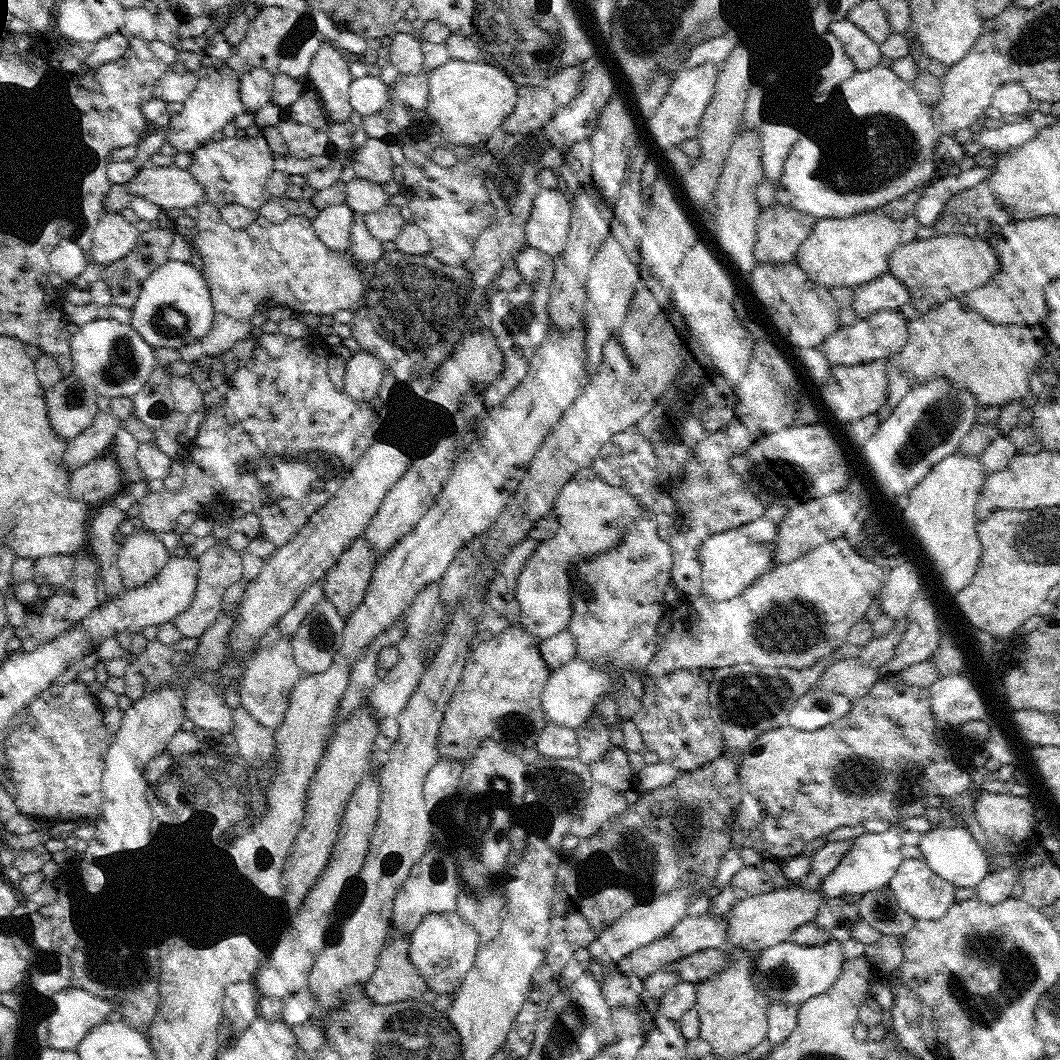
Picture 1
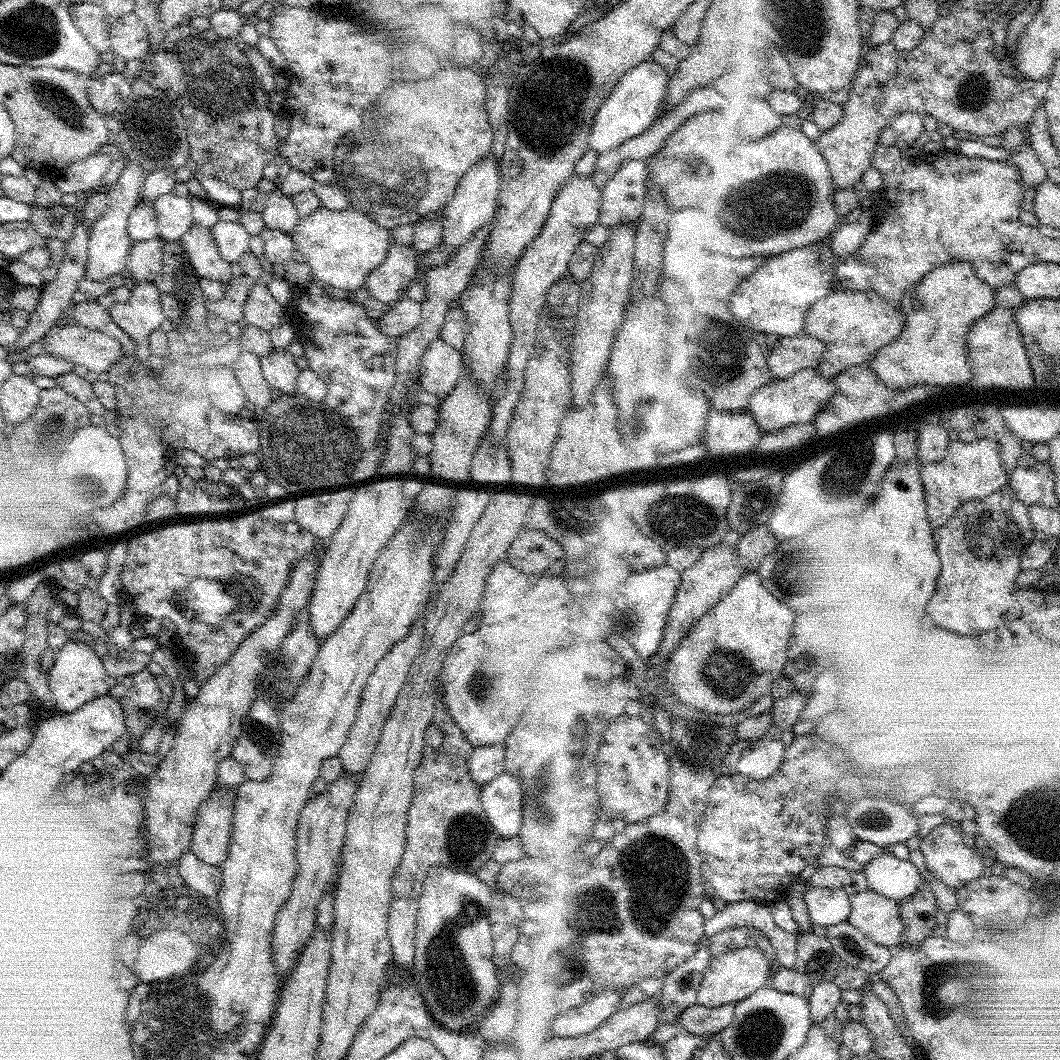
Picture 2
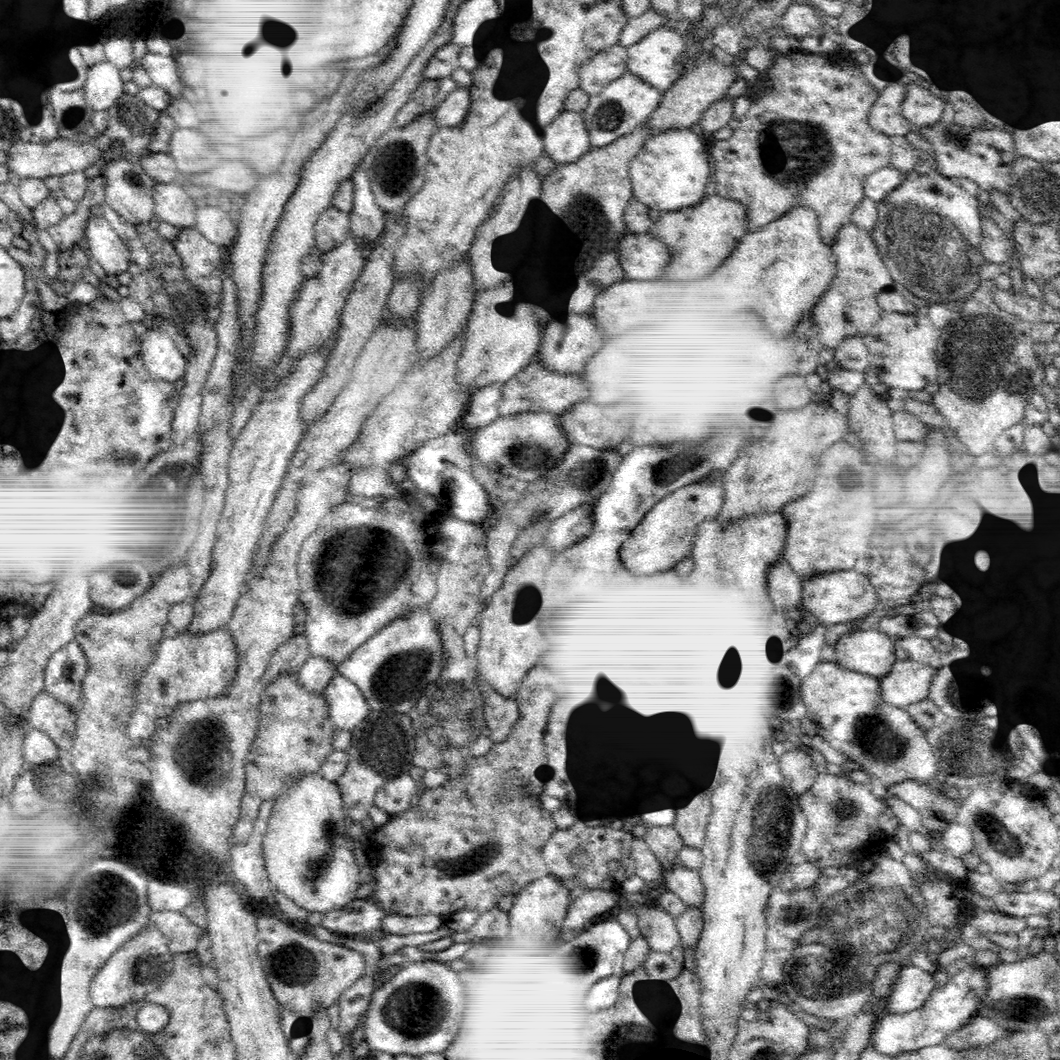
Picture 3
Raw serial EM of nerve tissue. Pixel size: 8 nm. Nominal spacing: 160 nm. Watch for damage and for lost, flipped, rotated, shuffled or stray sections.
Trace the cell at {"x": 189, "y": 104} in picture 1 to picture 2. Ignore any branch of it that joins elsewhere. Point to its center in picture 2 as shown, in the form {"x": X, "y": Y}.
{"x": 153, "y": 135}

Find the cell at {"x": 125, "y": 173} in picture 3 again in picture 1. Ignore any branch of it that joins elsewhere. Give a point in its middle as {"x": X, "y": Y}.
{"x": 367, "y": 249}

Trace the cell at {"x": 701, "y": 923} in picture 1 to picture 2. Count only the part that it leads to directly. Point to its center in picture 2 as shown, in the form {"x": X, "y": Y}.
{"x": 636, "y": 1024}

